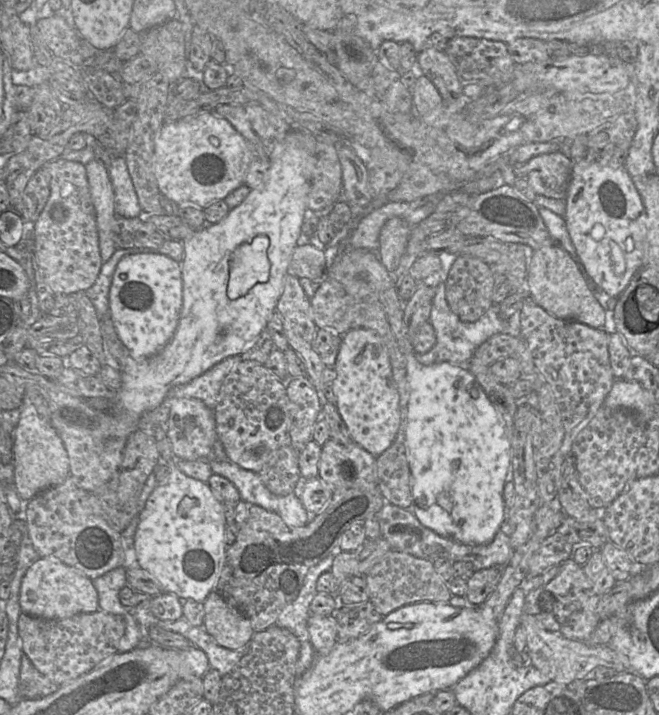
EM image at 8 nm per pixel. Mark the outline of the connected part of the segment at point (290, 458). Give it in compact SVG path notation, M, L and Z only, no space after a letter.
M291 445L277 450L268 463L258 472L265 487L273 494L283 496L294 492L301 478L300 452Z

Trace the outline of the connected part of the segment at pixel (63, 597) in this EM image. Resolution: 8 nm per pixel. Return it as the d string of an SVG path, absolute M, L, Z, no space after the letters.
M39 557L27 569L21 581L19 604L22 613L43 619L64 619L99 610L98 593L93 580L76 568L51 557Z

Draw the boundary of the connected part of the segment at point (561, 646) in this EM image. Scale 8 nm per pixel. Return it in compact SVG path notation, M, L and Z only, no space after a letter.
M531 614L521 615L520 625L526 633L526 651L531 664L552 682L570 684L583 680L597 667L608 667L617 673L633 672L628 659L607 646L592 646L587 642L566 638L558 632L551 632L543 627Z

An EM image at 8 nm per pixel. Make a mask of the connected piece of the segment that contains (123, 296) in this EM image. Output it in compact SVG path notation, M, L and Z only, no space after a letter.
M158 253L124 256L118 263L109 291L109 315L125 348L136 358L159 353L177 328L183 304L181 263Z

